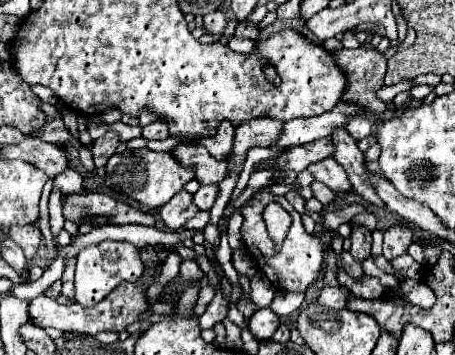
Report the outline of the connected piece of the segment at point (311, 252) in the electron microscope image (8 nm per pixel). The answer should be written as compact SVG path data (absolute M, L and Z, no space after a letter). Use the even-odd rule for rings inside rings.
M262 188L260 192L256 192L242 208L242 236L244 236L244 244L246 244L246 250L254 256L254 260L258 262L258 268L260 272L280 290L286 290L286 292L304 292L310 284L314 284L320 276L320 270L322 270L322 262L324 262L324 256L326 256L326 248L322 244L322 240L314 234L308 234L302 226L302 220L300 220L300 214L288 204L288 200L284 196L276 196L272 192L268 192L268 188ZM268 202L278 202L290 216L292 216L292 226L284 238L284 244L280 248L274 246L272 238L268 236L268 230L266 230L266 224L262 220L262 212L266 208Z

